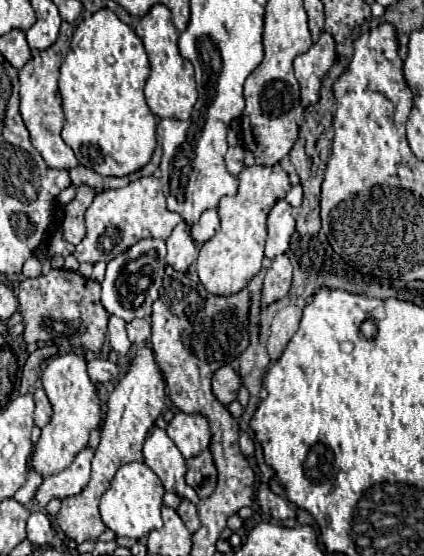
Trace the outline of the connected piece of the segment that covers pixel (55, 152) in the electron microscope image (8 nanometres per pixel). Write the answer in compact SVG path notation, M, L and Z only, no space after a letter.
M63 21L61 23L61 33L59 39L45 51L39 51L31 57L31 61L19 71L19 83L21 83L21 115L23 121L31 133L31 143L33 147L41 153L45 163L51 169L73 169L79 165L73 149L65 145L61 139L61 129L63 129L63 105L61 105L61 95L59 95L59 67L69 51L69 43L73 37L73 27Z

